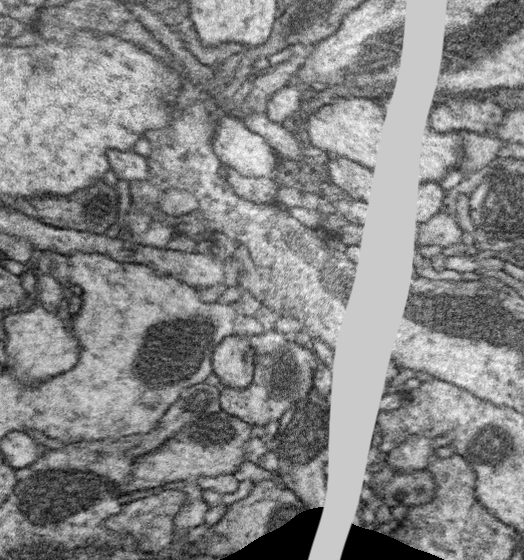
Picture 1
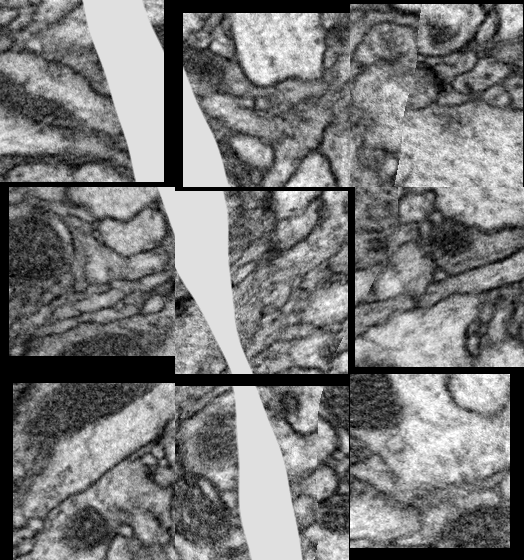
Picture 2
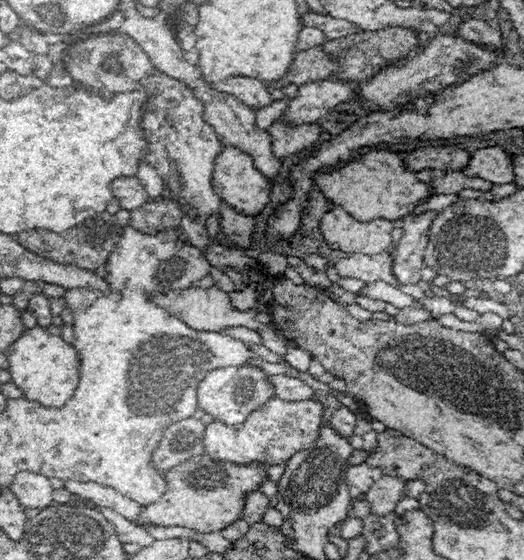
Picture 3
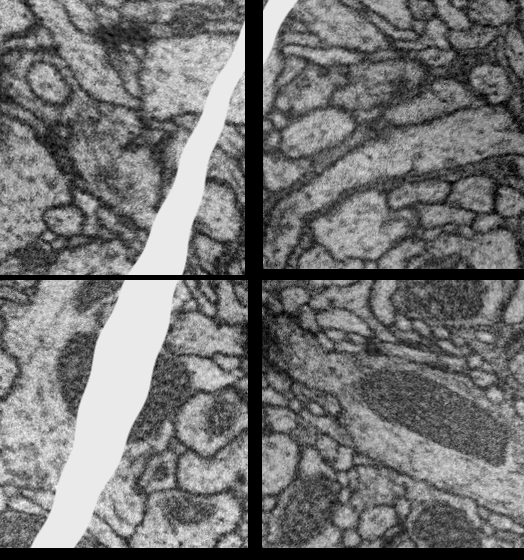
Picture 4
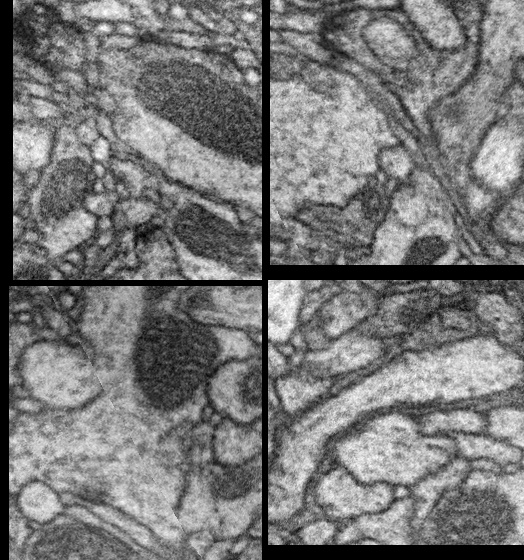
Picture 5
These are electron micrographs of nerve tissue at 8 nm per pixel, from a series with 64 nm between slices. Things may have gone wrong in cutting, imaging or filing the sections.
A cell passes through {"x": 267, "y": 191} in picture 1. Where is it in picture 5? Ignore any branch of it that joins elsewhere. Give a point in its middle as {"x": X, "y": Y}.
{"x": 477, "y": 201}

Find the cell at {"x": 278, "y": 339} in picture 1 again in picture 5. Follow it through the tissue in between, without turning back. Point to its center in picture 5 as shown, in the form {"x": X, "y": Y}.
{"x": 44, "y": 109}

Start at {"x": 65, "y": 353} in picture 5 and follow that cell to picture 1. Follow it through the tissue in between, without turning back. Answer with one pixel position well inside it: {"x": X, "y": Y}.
{"x": 38, "y": 351}

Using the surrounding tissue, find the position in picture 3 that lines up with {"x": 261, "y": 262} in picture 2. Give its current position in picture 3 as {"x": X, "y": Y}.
{"x": 276, "y": 263}

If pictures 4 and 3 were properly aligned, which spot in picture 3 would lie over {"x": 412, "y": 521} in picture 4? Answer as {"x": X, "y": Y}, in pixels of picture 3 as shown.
{"x": 430, "y": 495}

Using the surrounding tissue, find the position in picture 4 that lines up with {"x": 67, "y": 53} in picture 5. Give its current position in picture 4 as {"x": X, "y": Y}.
{"x": 305, "y": 360}

